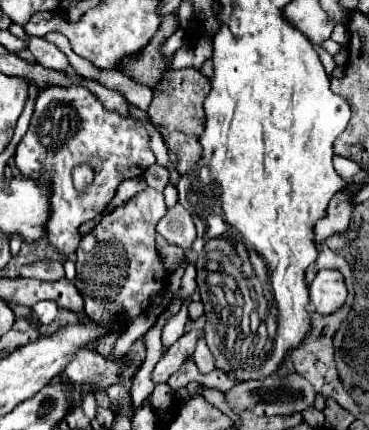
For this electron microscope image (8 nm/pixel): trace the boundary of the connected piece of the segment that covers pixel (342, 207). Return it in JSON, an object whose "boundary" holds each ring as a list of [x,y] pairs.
{"boundary":[[[337,192],[327,206],[327,216],[315,224],[315,242],[323,242],[335,232],[345,232],[351,220],[351,210],[353,206],[349,204],[349,196]]]}

